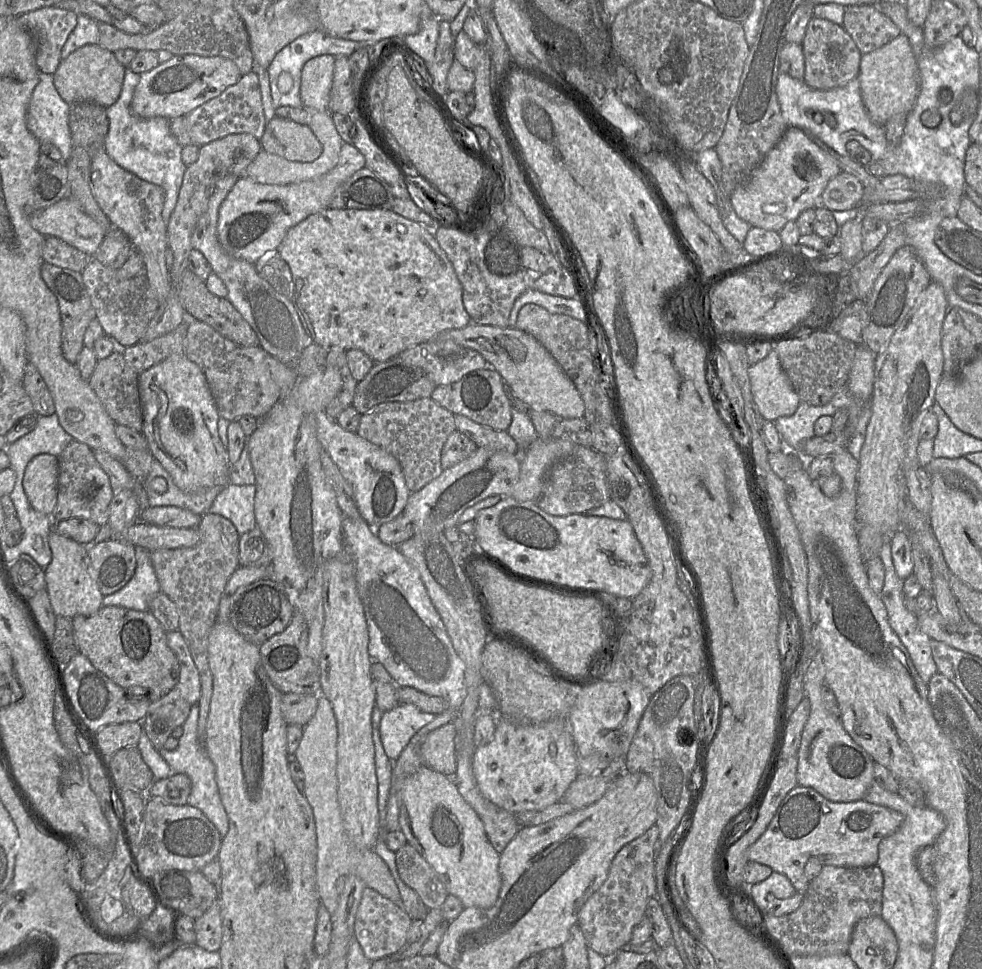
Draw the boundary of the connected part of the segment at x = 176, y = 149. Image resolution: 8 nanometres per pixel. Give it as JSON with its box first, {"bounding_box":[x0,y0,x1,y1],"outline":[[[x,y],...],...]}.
{"bounding_box":[105,68,187,223],"outline":[[[126,68],[122,90],[118,100],[106,108],[109,130],[105,137],[105,150],[121,168],[135,174],[142,180],[161,186],[165,191],[162,218],[168,223],[178,200],[187,166],[182,160],[183,146],[169,128],[169,119],[164,117],[141,118],[131,110],[134,90],[140,75]]]}

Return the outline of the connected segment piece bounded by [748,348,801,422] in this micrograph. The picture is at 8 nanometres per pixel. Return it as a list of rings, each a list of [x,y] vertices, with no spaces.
[[[775,348],[766,358],[750,365],[748,373],[754,401],[765,420],[775,422],[780,417],[791,416],[796,412],[801,400],[782,368]]]

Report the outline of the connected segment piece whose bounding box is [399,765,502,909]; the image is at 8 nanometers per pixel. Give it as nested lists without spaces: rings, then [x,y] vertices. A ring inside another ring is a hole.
[[[422,765],[400,791],[399,824],[407,843],[415,847],[431,865],[448,894],[459,898],[464,907],[488,909],[495,904],[502,884],[500,854],[489,842],[482,820],[459,793],[454,777]]]

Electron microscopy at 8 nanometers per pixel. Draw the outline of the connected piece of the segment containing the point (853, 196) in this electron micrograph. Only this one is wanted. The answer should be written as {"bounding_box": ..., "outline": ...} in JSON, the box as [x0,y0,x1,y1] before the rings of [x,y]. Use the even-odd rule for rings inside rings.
{"bounding_box":[820,172,863,211],"outline":[[[841,172],[829,181],[820,205],[831,211],[849,210],[861,203],[863,194],[863,183],[855,175]]]}

